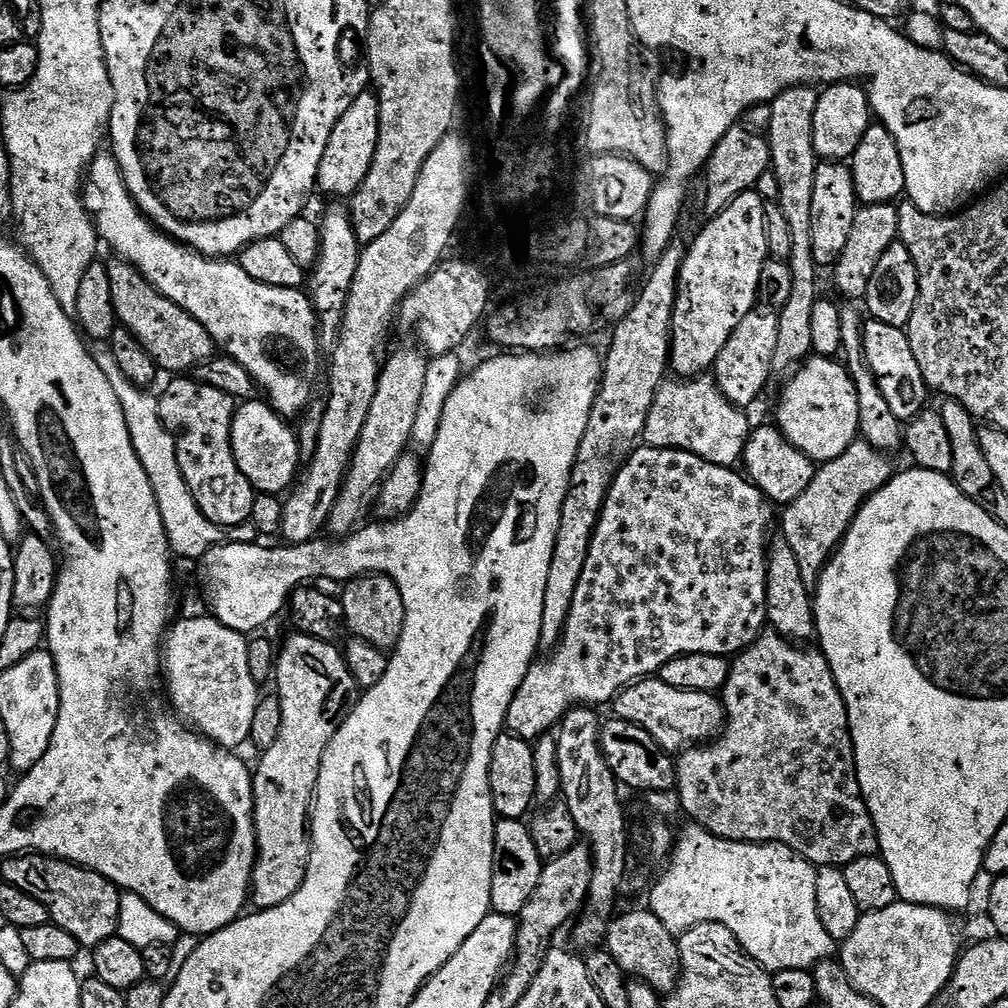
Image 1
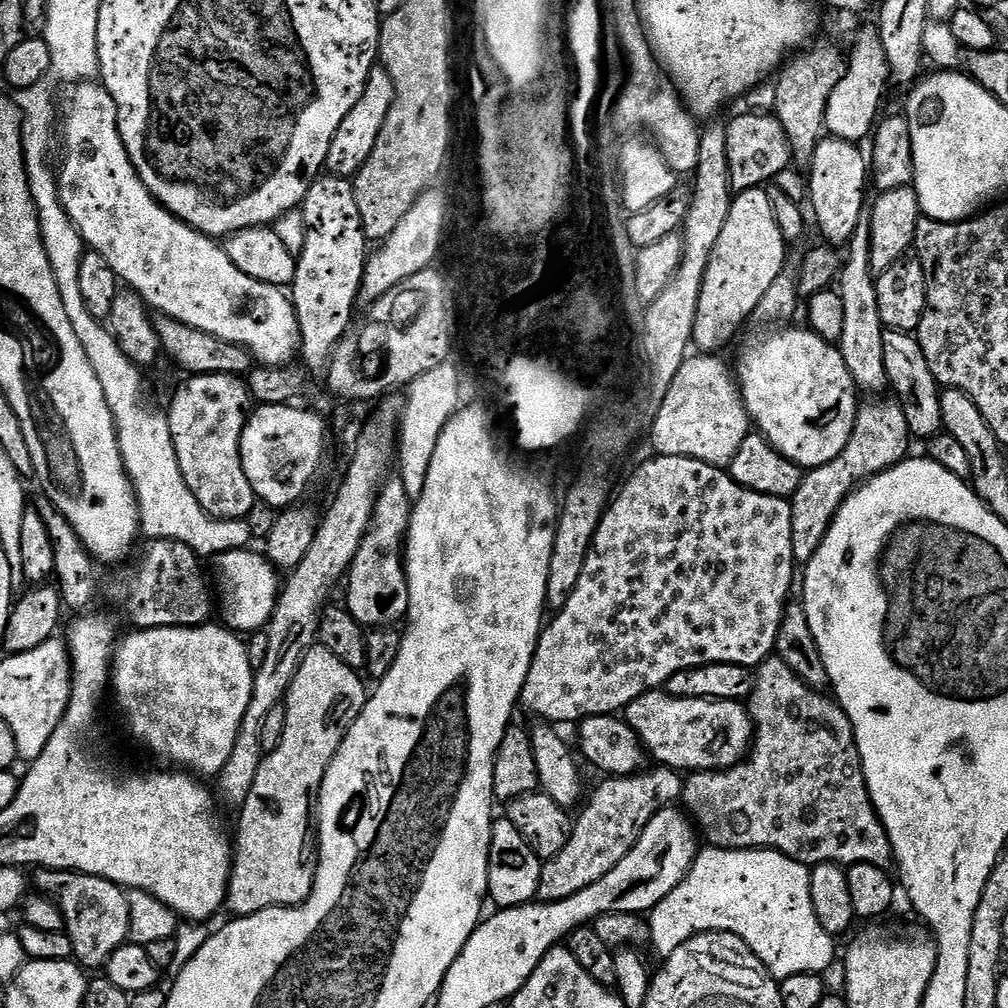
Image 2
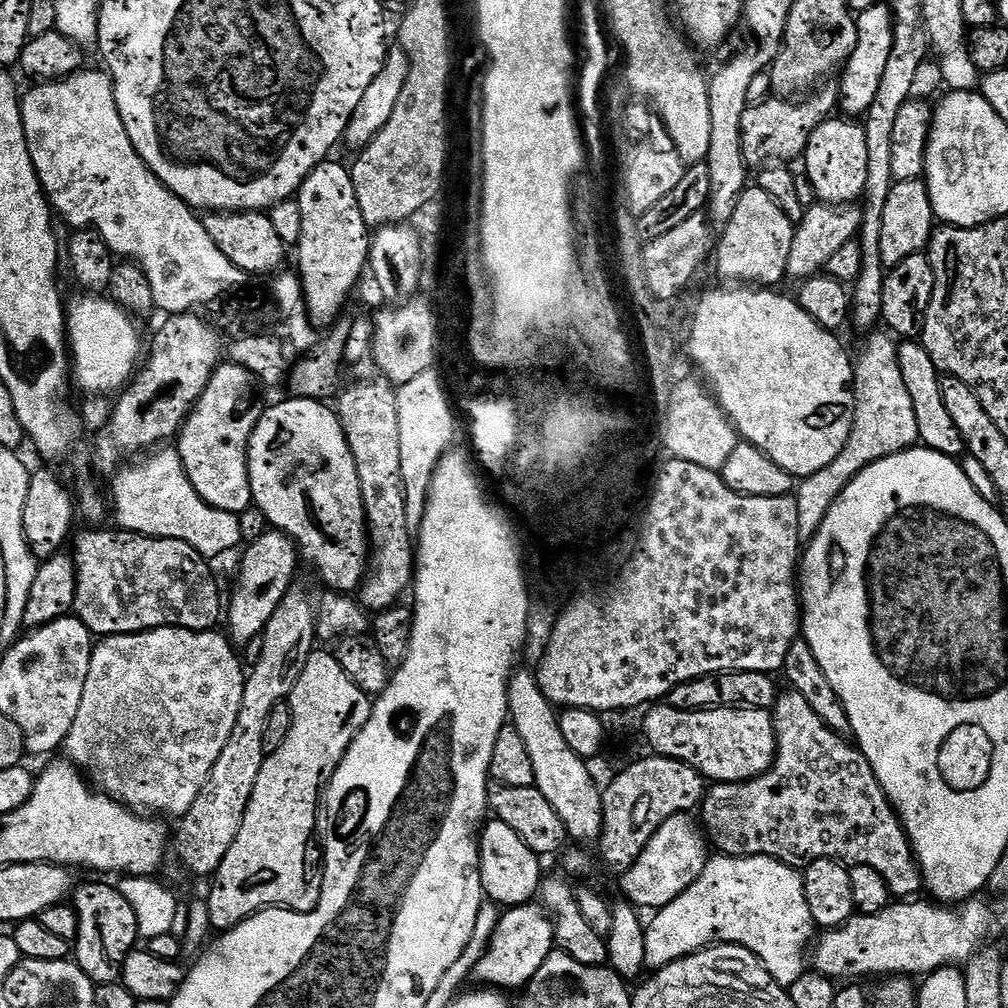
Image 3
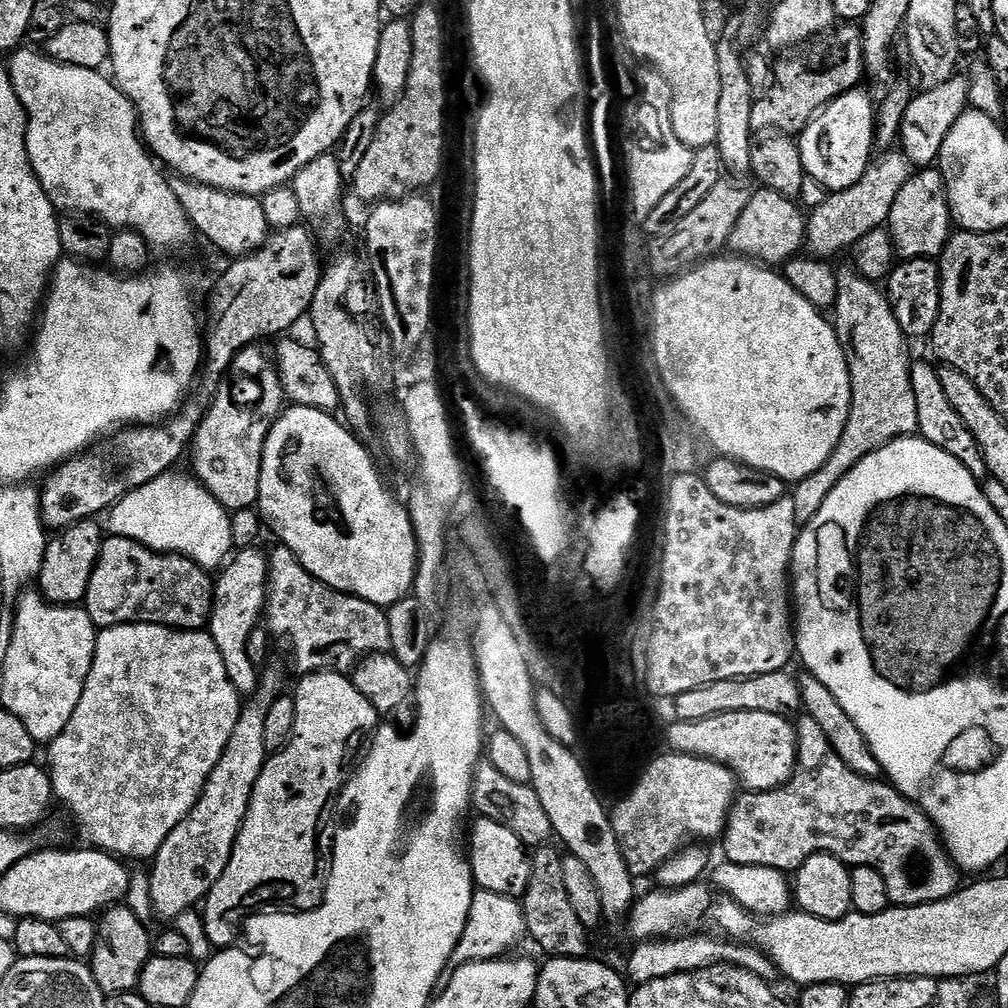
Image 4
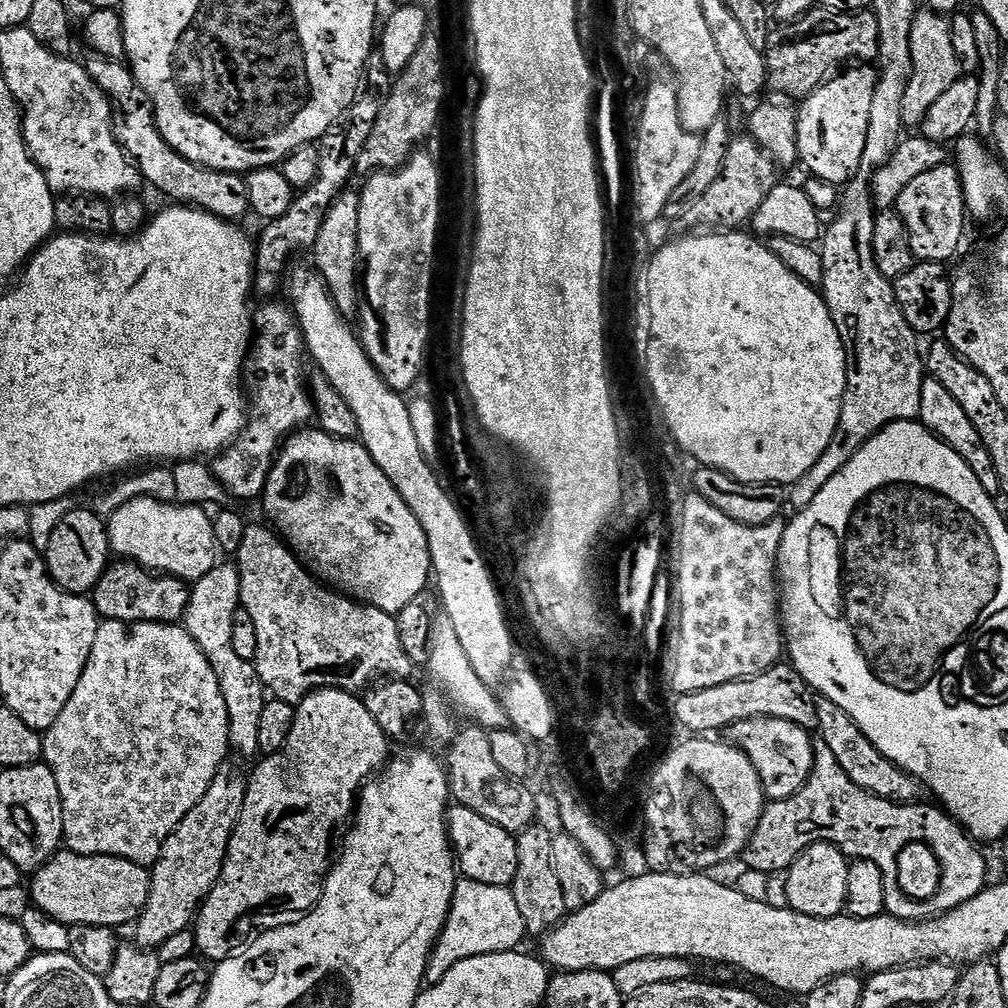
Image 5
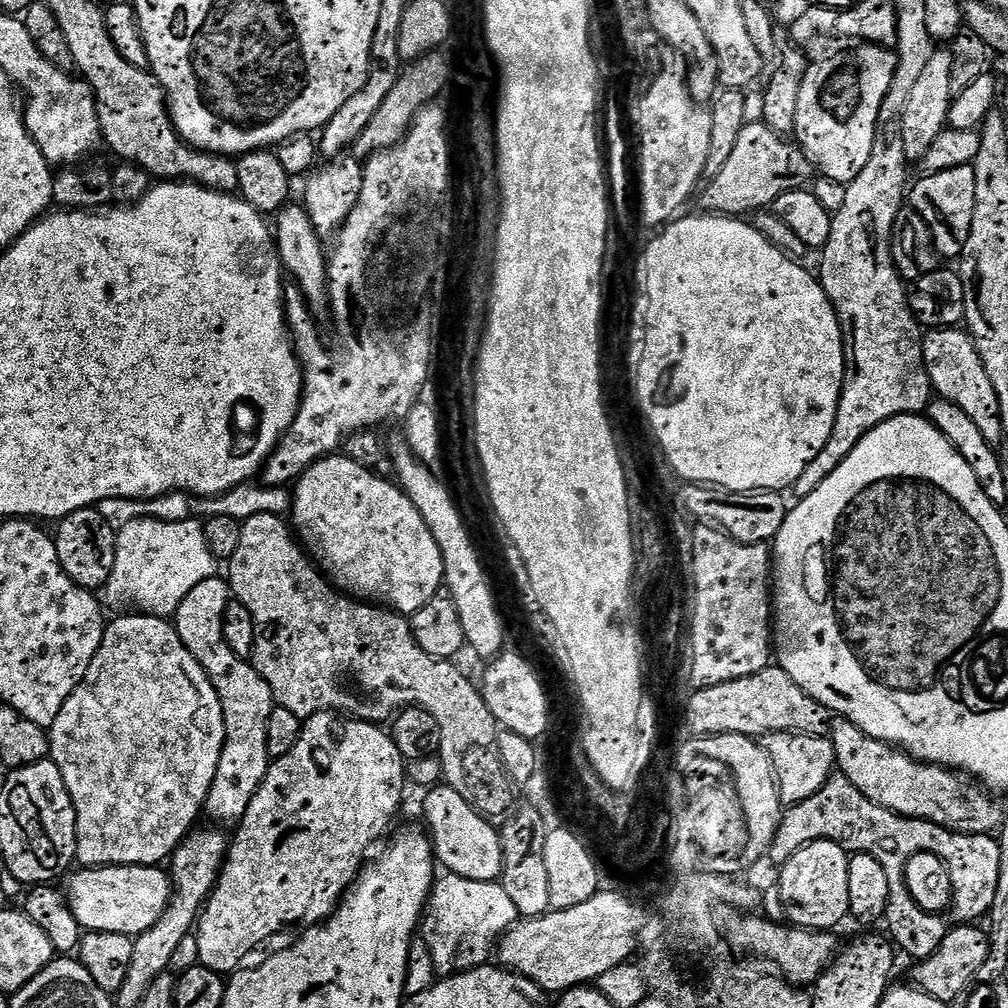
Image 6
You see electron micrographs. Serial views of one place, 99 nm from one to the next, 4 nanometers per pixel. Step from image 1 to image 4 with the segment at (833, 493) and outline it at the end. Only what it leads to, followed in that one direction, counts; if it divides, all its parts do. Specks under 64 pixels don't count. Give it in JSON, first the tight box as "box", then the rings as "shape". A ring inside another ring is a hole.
{"box":[791,267,918,526],"shape":[[[841,267],[838,272],[834,327],[850,370],[852,405],[846,430],[842,430],[834,454],[830,454],[814,474],[795,481],[793,488],[796,489],[791,489],[794,518],[800,526],[812,521],[814,514],[822,510],[822,502],[826,502],[830,490],[834,490],[862,458],[901,436],[915,436],[918,432],[918,406],[914,403],[914,386],[910,380],[914,356],[908,353],[909,337],[905,336],[902,326],[898,326],[898,318],[894,318],[887,295],[881,289],[879,292],[873,281],[848,268]]]}

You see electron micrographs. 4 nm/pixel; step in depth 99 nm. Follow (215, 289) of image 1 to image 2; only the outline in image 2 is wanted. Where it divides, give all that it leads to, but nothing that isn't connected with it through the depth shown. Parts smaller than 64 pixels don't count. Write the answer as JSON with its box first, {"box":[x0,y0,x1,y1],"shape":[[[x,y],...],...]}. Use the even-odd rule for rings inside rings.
{"box":[58,82,301,368],"shape":[[[81,82],[75,85],[73,92],[76,93],[73,94],[72,101],[68,104],[68,113],[65,116],[63,113],[62,116],[62,128],[64,124],[64,161],[58,164],[58,187],[60,189],[60,204],[66,210],[70,222],[74,222],[74,226],[80,231],[80,236],[83,238],[85,245],[89,249],[100,252],[102,258],[106,258],[106,262],[110,262],[110,270],[114,270],[117,280],[137,292],[147,302],[149,309],[155,310],[157,313],[160,311],[160,314],[163,314],[167,319],[181,320],[186,326],[197,328],[214,338],[245,348],[257,365],[265,368],[283,368],[291,365],[301,351],[299,318],[296,317],[296,308],[292,303],[291,295],[285,289],[275,288],[266,282],[258,282],[258,278],[250,278],[250,274],[242,274],[242,270],[238,270],[238,266],[234,266],[234,262],[230,262],[230,258],[225,254],[223,247],[213,237],[205,236],[197,228],[183,224],[175,214],[163,208],[152,197],[150,190],[146,190],[142,178],[136,173],[134,166],[130,162],[130,154],[122,142],[120,131],[116,125],[118,122],[116,103],[112,95],[104,89],[103,83]]]}

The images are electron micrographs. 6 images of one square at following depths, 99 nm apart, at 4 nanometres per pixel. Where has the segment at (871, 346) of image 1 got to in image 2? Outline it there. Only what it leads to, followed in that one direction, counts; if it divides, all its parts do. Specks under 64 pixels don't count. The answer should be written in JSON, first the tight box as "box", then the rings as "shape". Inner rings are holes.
{"box":[884,331,946,442],"shape":[[[885,331],[884,346],[886,348],[886,374],[890,392],[902,406],[902,414],[906,414],[908,431],[913,437],[921,436],[924,442],[932,439],[946,424],[940,405],[942,391],[934,374],[930,374],[930,362],[926,362],[926,354],[922,354],[922,346],[915,335],[907,332]]]}

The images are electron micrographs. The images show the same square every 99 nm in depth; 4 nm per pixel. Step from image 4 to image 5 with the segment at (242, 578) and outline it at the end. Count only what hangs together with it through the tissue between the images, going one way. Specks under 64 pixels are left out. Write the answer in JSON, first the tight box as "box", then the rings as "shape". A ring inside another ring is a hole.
{"box":[182,563,266,756],"shape":[[[217,563],[200,580],[191,585],[188,612],[182,619],[182,626],[198,642],[198,646],[210,662],[214,674],[220,680],[222,698],[226,698],[228,711],[228,742],[244,756],[257,755],[258,726],[261,725],[266,689],[251,660],[238,658],[234,654],[234,622],[240,603],[240,570],[235,563]]]}

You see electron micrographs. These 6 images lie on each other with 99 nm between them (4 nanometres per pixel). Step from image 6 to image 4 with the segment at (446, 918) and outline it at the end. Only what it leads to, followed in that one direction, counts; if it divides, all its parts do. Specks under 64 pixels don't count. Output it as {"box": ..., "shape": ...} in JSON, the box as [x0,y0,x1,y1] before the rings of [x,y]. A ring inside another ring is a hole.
{"box":[435,889,526,993],"shape":[[[477,889],[472,896],[470,914],[467,915],[466,928],[462,938],[459,939],[458,946],[455,947],[454,954],[451,955],[446,969],[439,976],[435,991],[439,993],[446,990],[454,974],[463,965],[472,964],[474,961],[499,959],[507,955],[509,953],[507,951],[522,938],[525,939],[526,935],[523,905],[515,897]]]}

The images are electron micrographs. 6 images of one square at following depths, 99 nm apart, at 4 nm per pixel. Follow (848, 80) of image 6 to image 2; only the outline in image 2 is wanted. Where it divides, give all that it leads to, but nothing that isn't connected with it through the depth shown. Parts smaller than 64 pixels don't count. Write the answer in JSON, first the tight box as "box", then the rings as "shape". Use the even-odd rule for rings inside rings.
{"box":[807,138,870,246],"shape":[[[825,138],[821,140],[810,165],[812,177],[807,177],[807,191],[810,193],[810,203],[812,202],[812,212],[816,215],[816,220],[820,223],[820,232],[825,241],[833,246],[847,245],[848,239],[854,234],[854,226],[858,226],[861,216],[866,212],[866,200],[864,204],[864,183],[867,185],[870,180],[870,164],[859,152],[857,145],[850,140],[837,140],[835,138]]]}

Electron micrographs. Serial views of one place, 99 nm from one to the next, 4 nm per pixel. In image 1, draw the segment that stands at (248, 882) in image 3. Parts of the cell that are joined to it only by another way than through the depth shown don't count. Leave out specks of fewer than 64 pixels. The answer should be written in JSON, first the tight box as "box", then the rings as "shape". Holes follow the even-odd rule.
{"box":[250,634,358,909],"shape":[[[295,634],[279,649],[278,655],[275,657],[275,673],[274,688],[275,695],[279,696],[282,702],[282,734],[278,738],[278,742],[274,742],[274,746],[270,746],[270,750],[266,750],[259,757],[260,765],[255,765],[254,775],[252,778],[252,813],[254,814],[254,822],[256,823],[256,865],[252,871],[252,887],[250,889],[250,900],[257,909],[273,908],[274,906],[282,906],[290,898],[294,898],[294,894],[298,894],[298,890],[302,886],[302,882],[306,878],[306,870],[308,869],[308,854],[310,851],[310,809],[314,804],[316,794],[316,783],[320,777],[320,767],[322,766],[322,758],[326,754],[326,750],[330,746],[330,742],[334,738],[334,734],[338,734],[338,730],[344,724],[345,718],[352,712],[352,707],[356,705],[358,699],[358,689],[356,680],[350,674],[348,664],[344,661],[344,653],[336,644],[328,644],[325,640],[319,640],[313,636],[305,636],[303,634]]]}

